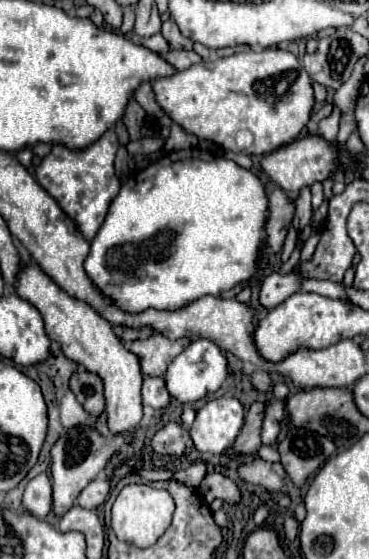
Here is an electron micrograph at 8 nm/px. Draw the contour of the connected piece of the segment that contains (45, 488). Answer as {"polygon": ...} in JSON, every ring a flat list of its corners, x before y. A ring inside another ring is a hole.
{"polygon":[[46,473,36,475,24,491,24,509,30,511,32,515,38,515,44,519,52,511,52,485,50,477]]}

